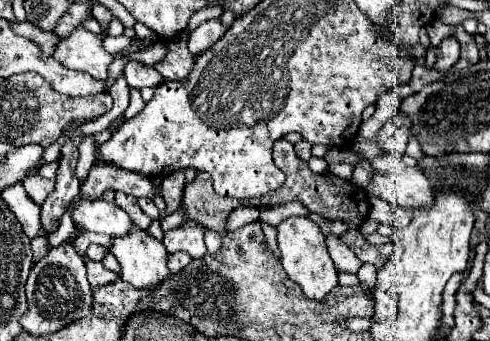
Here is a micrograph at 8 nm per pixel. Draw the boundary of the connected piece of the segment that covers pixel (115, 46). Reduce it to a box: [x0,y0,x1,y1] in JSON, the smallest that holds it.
[104,35,130,55]

